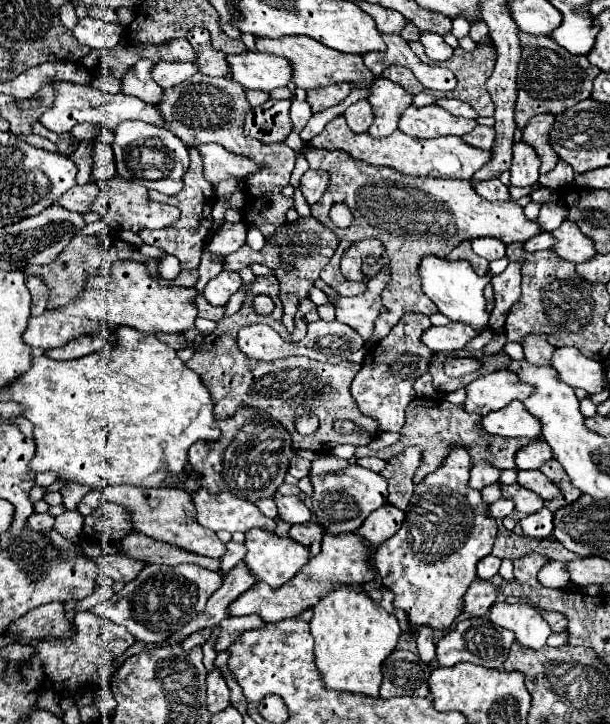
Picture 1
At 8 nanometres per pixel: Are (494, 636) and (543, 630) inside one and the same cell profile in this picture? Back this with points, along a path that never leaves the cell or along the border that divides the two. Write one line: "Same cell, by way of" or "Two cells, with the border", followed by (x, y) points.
Two cells, with the border (487, 615), (493, 625), (498, 625), (512, 631), (515, 634), (516, 642)

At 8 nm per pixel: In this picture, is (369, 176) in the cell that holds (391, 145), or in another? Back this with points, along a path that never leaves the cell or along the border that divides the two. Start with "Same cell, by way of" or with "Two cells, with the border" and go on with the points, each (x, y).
Two cells, with the border (340, 150), (347, 152), (355, 159), (365, 161), (365, 163), (370, 163), (374, 166), (391, 167), (391, 169), (400, 171), (405, 175), (418, 176)

